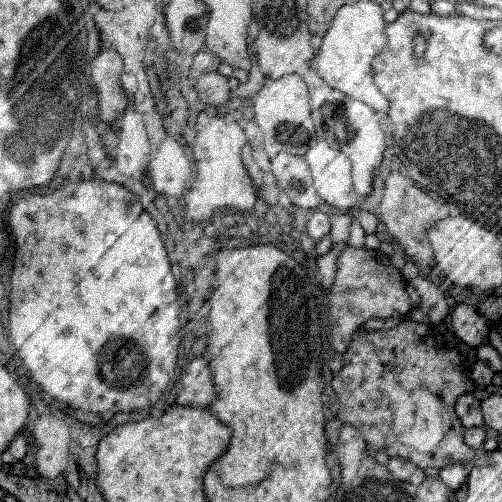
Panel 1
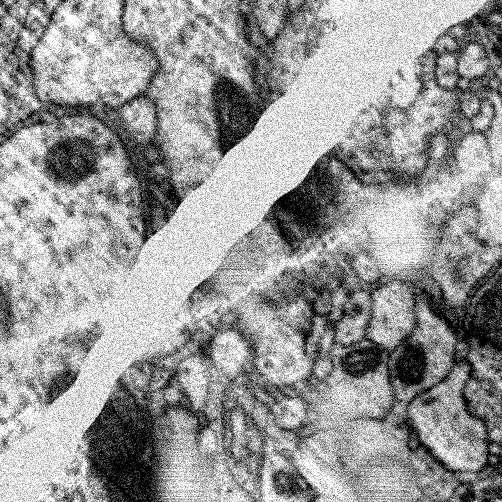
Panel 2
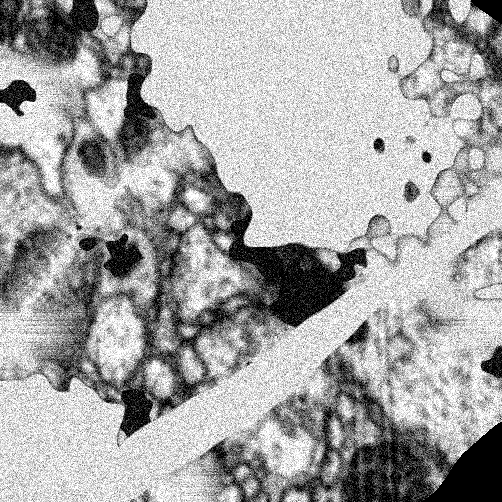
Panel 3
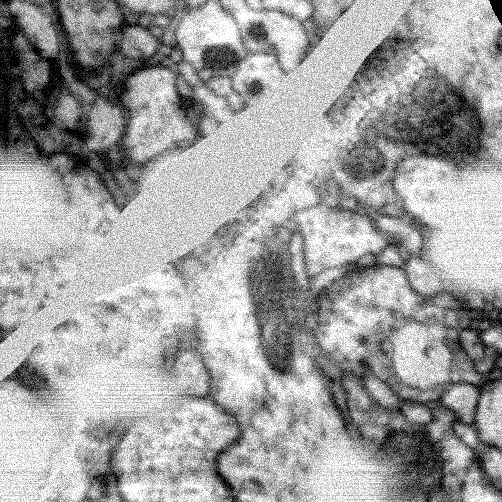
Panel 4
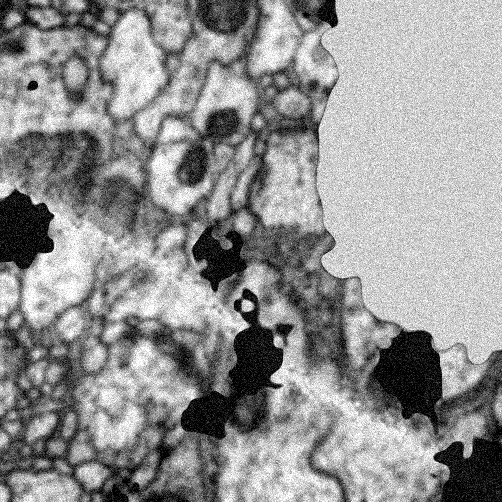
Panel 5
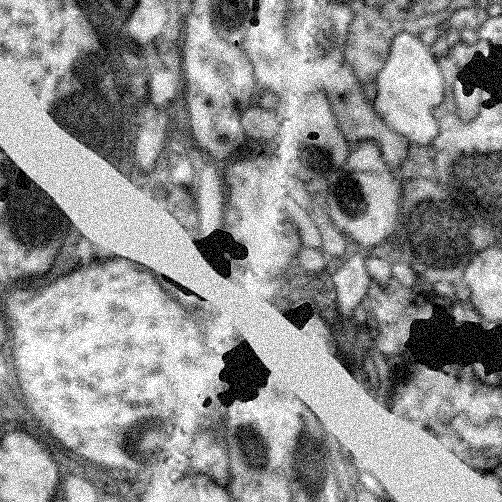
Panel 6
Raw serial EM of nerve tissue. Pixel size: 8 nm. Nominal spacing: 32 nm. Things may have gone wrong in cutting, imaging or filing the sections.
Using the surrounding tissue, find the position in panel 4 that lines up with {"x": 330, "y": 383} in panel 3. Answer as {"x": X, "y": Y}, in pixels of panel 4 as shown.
{"x": 336, "y": 357}

